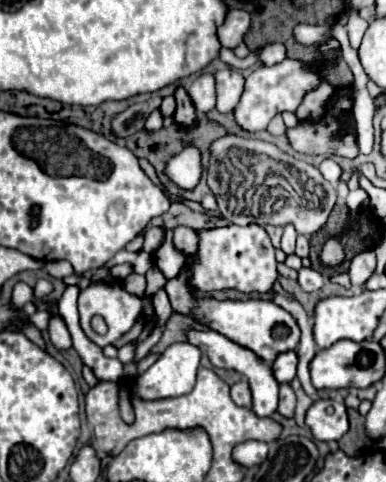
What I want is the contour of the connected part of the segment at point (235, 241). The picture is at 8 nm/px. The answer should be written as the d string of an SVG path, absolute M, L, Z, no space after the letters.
M248 224L248 226L222 226L222 228L206 228L206 230L196 230L198 234L198 252L194 256L194 260L190 262L188 256L178 250L172 242L174 232L172 230L164 230L164 240L162 244L154 250L152 258L154 258L154 266L168 278L178 278L182 274L182 270L188 270L188 284L192 286L194 292L212 292L212 290L238 290L242 294L270 294L272 302L286 308L296 320L298 326L302 330L302 340L298 346L298 356L300 356L300 366L298 366L298 376L304 378L304 374L308 372L308 364L312 362L314 354L316 354L316 344L312 338L312 320L306 316L304 308L296 302L296 300L288 300L282 294L278 294L274 290L274 282L278 278L276 272L276 258L274 258L274 246L270 242L268 232L258 226L258 224Z

